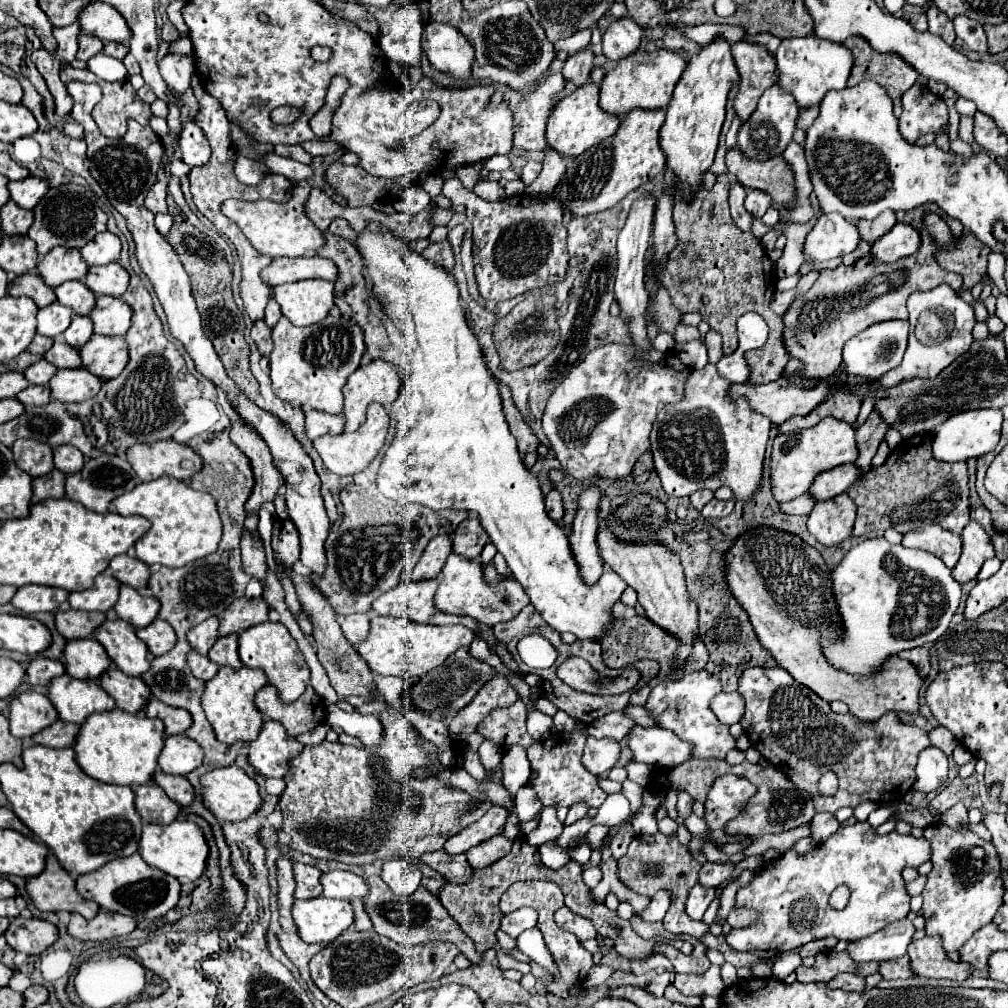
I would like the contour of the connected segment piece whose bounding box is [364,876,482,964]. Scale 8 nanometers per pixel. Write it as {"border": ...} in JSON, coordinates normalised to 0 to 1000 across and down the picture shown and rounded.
{"border":[[[363,869],[361,871],[363,877],[367,879],[365,889],[361,891],[361,901],[369,913],[371,923],[377,929],[383,929],[399,938],[413,938],[413,937],[421,937],[421,935],[448,935],[454,940],[458,940],[458,946],[468,954],[468,956],[476,956],[478,946],[472,944],[468,933],[464,933],[464,929],[460,929],[460,925],[456,923],[456,919],[448,913],[448,909],[442,905],[442,901],[437,897],[435,889],[431,889],[429,885],[425,885],[421,879],[417,879],[411,889],[393,889],[381,875],[377,869]]]}

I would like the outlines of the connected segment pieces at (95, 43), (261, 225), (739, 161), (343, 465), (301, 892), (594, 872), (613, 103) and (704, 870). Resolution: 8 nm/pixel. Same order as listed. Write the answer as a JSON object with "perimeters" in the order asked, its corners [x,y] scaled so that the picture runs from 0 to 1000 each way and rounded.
{"perimeters":[[[[79,32],[79,36],[77,36],[77,54],[75,54],[75,58],[85,62],[85,60],[89,60],[91,56],[99,54],[101,48],[103,48],[103,42],[101,42],[99,38],[87,36],[87,34]]],[[[294,181],[290,188],[290,196],[286,200],[272,200],[272,198],[254,198],[254,200],[244,200],[244,198],[232,198],[226,196],[220,202],[222,214],[226,214],[230,220],[234,220],[240,228],[240,232],[246,236],[246,240],[264,254],[276,256],[276,254],[286,254],[286,256],[296,256],[304,254],[304,250],[313,250],[317,244],[321,244],[321,232],[306,218],[302,210],[302,200],[308,192],[308,183],[306,181]]],[[[724,147],[720,151],[720,167],[738,187],[756,188],[774,204],[786,198],[786,171],[776,155],[754,161],[738,155],[734,147]]],[[[367,401],[363,419],[353,429],[339,429],[335,433],[319,433],[319,435],[312,437],[312,444],[315,446],[315,450],[321,456],[321,462],[327,468],[331,468],[335,472],[351,472],[351,470],[359,468],[379,446],[383,429],[385,429],[385,419],[387,419],[387,415],[385,415],[381,403]]],[[[292,855],[290,863],[292,863],[292,873],[294,873],[294,883],[292,883],[294,893],[308,893],[319,887],[319,881],[317,881],[319,865],[315,861],[300,857],[300,855]]],[[[591,859],[591,861],[581,863],[581,865],[577,867],[577,873],[579,873],[579,877],[581,877],[583,881],[589,881],[589,879],[597,873],[597,865],[595,865],[595,861]]],[[[651,50],[645,54],[631,52],[631,56],[615,60],[605,71],[601,71],[595,83],[595,107],[613,117],[619,117],[629,107],[637,109],[661,107],[679,67],[681,67],[681,54],[675,56],[675,52],[667,50]]],[[[698,855],[692,867],[692,875],[698,881],[710,881],[712,877],[716,877],[728,863],[728,857],[706,857],[706,855]]]]}

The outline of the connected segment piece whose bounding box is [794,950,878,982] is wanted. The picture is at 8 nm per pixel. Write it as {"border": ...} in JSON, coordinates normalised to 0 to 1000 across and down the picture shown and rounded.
{"border":[[[813,944],[810,948],[810,956],[804,960],[792,958],[790,968],[794,974],[821,974],[825,972],[829,966],[835,964],[845,964],[851,968],[861,968],[861,966],[869,966],[871,964],[871,956],[869,954],[857,954],[857,956],[849,956],[839,944]]]}

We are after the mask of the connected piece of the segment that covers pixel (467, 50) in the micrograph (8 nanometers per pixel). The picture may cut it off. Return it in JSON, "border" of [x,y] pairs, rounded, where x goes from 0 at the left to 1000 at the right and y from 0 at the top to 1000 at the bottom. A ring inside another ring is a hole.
{"border":[[[423,24],[419,32],[419,52],[437,71],[452,77],[462,77],[468,73],[470,48],[464,44],[458,32],[446,24]]]}

